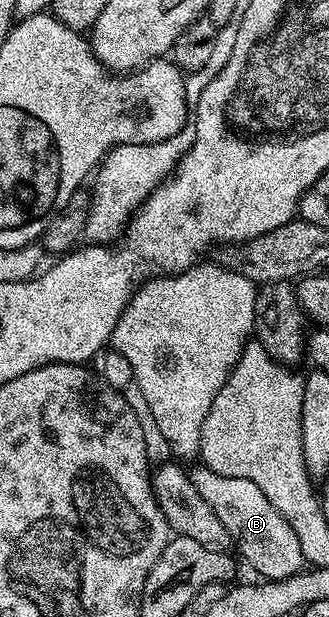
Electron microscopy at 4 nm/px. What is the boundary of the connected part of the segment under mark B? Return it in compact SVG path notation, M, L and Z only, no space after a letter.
M191 467L188 472L192 486L200 490L200 498L204 498L204 502L208 502L212 510L216 510L216 518L224 522L233 547L235 549L238 547L237 555L239 557L242 555L259 572L262 580L287 580L292 574L303 571L304 561L300 550L300 538L296 538L296 530L292 530L292 526L284 522L284 514L280 514L280 510L276 510L276 506L272 506L272 502L264 498L264 490L260 490L256 482L248 482L248 478L228 478L224 474L216 474L211 468L197 467L194 469Z

